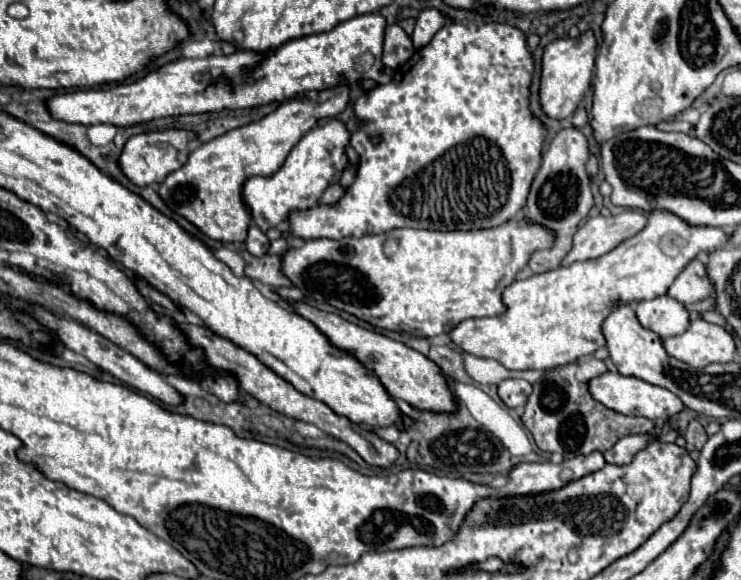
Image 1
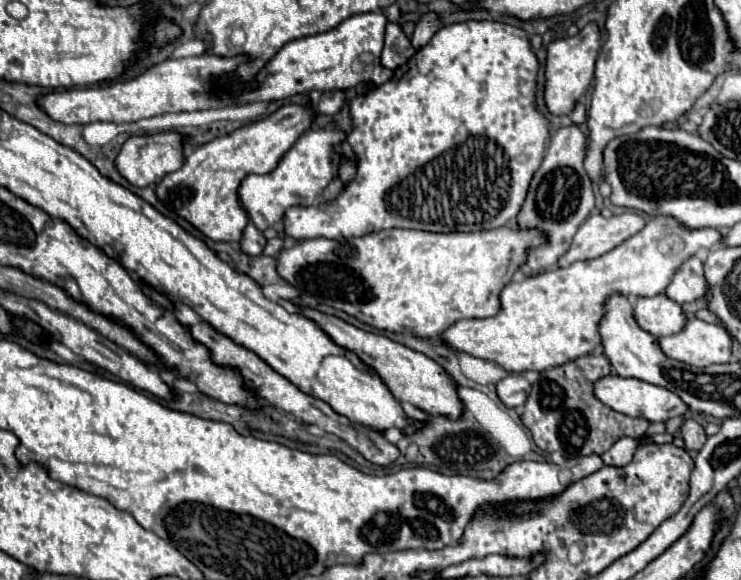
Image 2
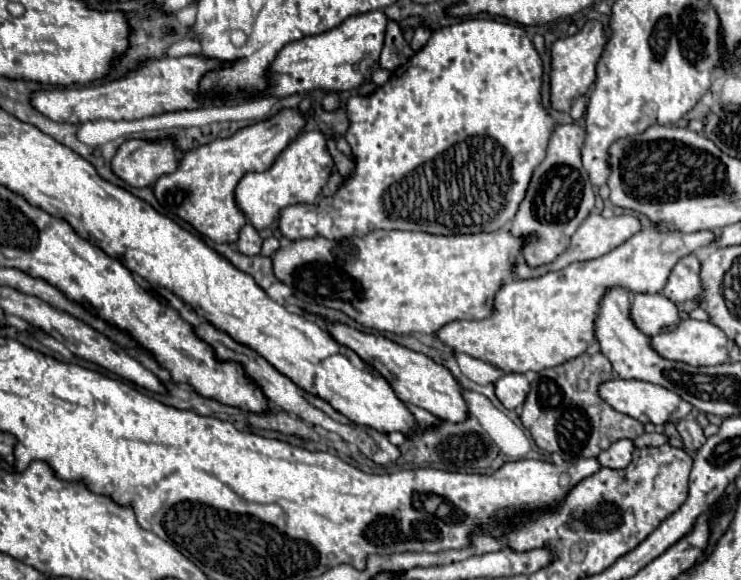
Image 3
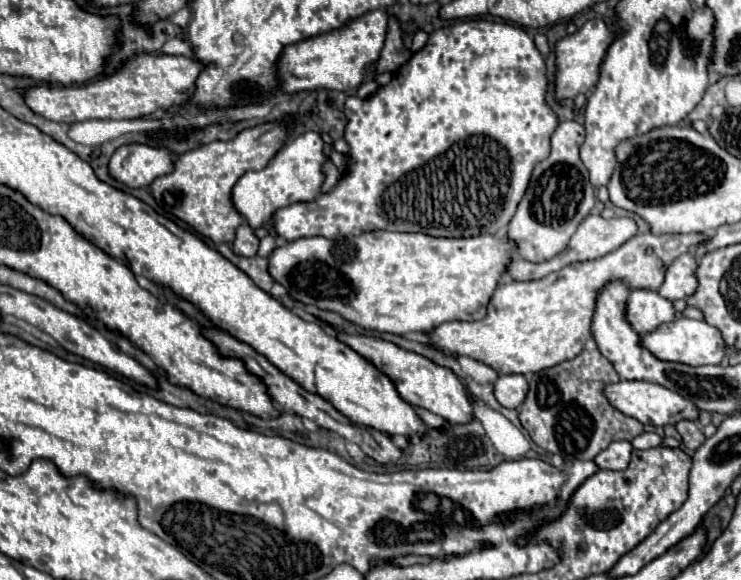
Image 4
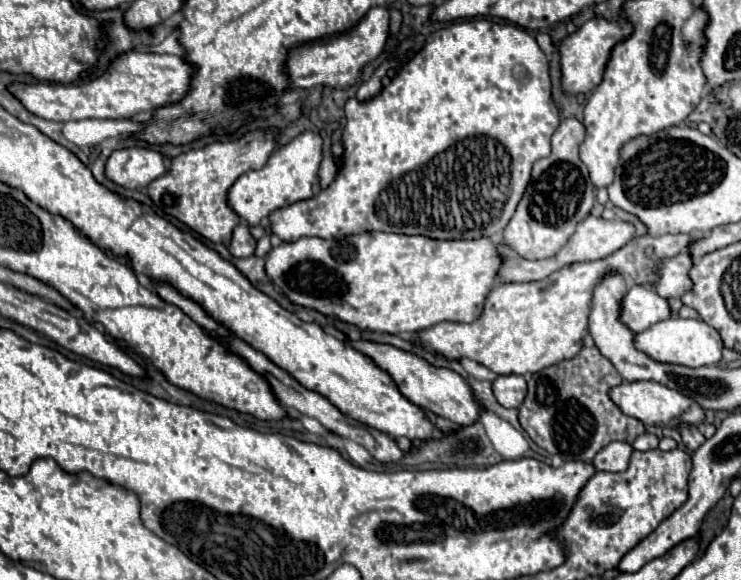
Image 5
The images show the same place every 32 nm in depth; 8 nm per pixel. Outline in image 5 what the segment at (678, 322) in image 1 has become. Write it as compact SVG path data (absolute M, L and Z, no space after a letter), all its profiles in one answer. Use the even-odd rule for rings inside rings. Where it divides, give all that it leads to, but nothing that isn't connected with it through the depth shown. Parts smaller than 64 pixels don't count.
M632 284L622 300L622 322L632 332L644 332L644 328L650 328L660 320L668 320L670 316L672 310L668 300L658 296L654 288Z

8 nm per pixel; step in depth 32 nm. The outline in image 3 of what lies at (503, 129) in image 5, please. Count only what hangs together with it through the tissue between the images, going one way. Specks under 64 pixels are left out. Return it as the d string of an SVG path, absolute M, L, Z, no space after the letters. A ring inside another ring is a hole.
M462 20L458 24L438 28L428 40L428 44L420 48L404 66L394 70L392 78L384 86L374 88L366 96L352 96L346 102L348 118L350 118L346 140L356 160L354 176L350 176L332 198L322 198L316 204L294 204L284 208L278 220L280 232L290 240L316 238L316 236L324 236L328 240L340 240L350 236L364 236L370 232L370 228L372 230L420 230L420 232L444 234L444 236L494 232L494 230L506 228L516 216L520 202L524 200L532 172L546 156L548 138L554 128L554 120L540 106L540 86L542 86L542 60L522 26L512 26L512 24L494 22L494 20Z

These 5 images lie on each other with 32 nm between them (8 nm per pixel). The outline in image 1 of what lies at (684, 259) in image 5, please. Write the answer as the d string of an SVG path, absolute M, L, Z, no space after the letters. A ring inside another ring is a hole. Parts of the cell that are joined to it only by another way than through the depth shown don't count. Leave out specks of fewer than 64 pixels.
M692 260L668 290L668 296L680 300L682 304L694 304L712 294L714 294L714 284L712 280L708 280L706 266L700 260Z

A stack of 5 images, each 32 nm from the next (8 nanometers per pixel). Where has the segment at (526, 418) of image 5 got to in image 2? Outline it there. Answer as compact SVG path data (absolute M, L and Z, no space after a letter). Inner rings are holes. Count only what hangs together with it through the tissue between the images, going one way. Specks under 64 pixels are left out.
M580 356L556 368L548 368L532 384L526 400L522 424L532 432L536 446L544 452L560 452L566 460L588 454L604 454L624 436L640 438L648 432L648 420L636 420L604 406L592 392L592 382L610 374L610 362L604 356Z

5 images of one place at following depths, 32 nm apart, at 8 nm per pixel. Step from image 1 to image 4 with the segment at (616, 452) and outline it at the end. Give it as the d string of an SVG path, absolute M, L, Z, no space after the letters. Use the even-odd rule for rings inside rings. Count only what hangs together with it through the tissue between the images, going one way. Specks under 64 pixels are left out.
M622 440L622 442L612 442L594 460L596 460L596 464L600 468L606 468L606 470L624 470L630 464L630 454L632 454L632 444Z

